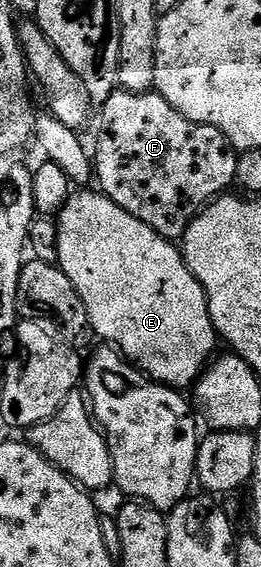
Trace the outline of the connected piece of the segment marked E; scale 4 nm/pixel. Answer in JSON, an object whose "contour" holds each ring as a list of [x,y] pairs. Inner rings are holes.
{"contour":[[[90,189],[75,190],[56,215],[57,266],[80,293],[84,309],[88,309],[90,327],[99,340],[102,338],[103,344],[121,351],[138,370],[157,383],[175,389],[193,388],[211,362],[214,346],[220,343],[208,309],[206,290],[196,281],[181,250],[171,240],[120,209],[106,195],[86,190]]]}

